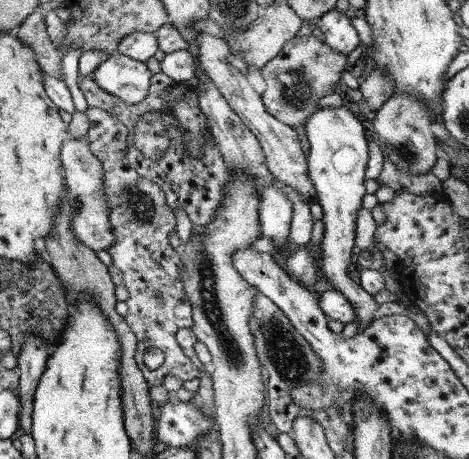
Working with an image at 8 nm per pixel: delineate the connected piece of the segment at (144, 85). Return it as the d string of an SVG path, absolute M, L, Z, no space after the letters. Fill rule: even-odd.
M119 52L109 55L93 72L95 82L104 91L130 105L147 96L152 75L146 63Z

